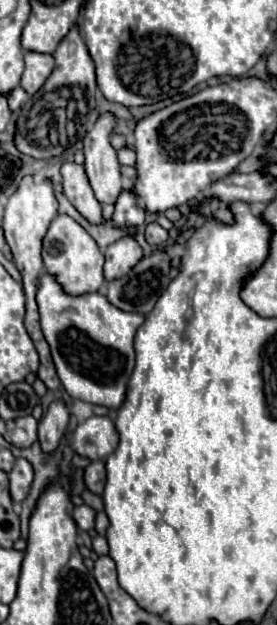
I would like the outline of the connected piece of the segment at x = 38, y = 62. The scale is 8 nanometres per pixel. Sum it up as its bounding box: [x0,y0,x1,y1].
[20,51,54,97]

